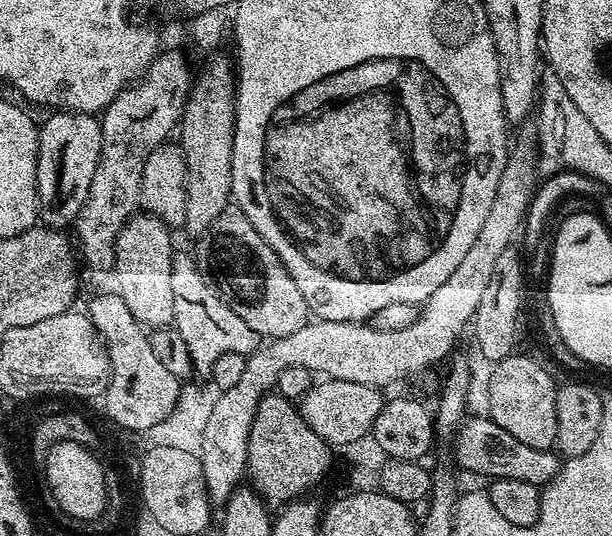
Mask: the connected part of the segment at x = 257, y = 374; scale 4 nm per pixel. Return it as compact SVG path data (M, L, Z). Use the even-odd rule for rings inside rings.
M532 132L523 134L515 141L495 191L495 203L491 203L491 211L487 219L483 219L483 227L475 243L471 243L471 251L467 251L459 267L455 267L447 283L438 287L435 295L431 295L420 306L411 327L402 327L400 331L379 331L369 323L313 319L299 327L295 335L266 340L254 353L246 356L247 367L243 370L243 376L239 383L235 383L235 387L221 390L204 430L199 456L209 499L214 506L224 506L228 497L242 484L249 463L247 443L255 411L262 397L276 386L279 375L287 371L287 367L307 367L325 379L386 387L404 377L413 377L431 365L439 364L441 360L444 362L454 352L452 349L456 347L461 332L470 328L477 314L479 299L483 299L483 291L487 291L487 282L491 280L499 255L503 255L503 251L514 244L513 236L516 233L518 236L525 215L529 212L529 205L539 184L537 169L533 166L533 160L538 160L538 157L539 149Z

